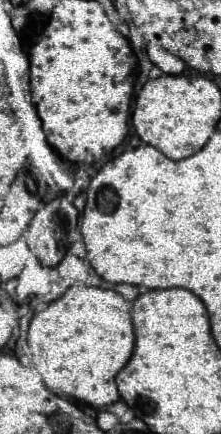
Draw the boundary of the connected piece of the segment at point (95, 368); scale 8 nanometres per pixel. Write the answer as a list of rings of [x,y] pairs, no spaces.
[[[73,285],[59,299],[39,309],[29,327],[31,361],[43,383],[93,407],[119,399],[115,377],[133,355],[135,331],[131,303],[115,289]]]

